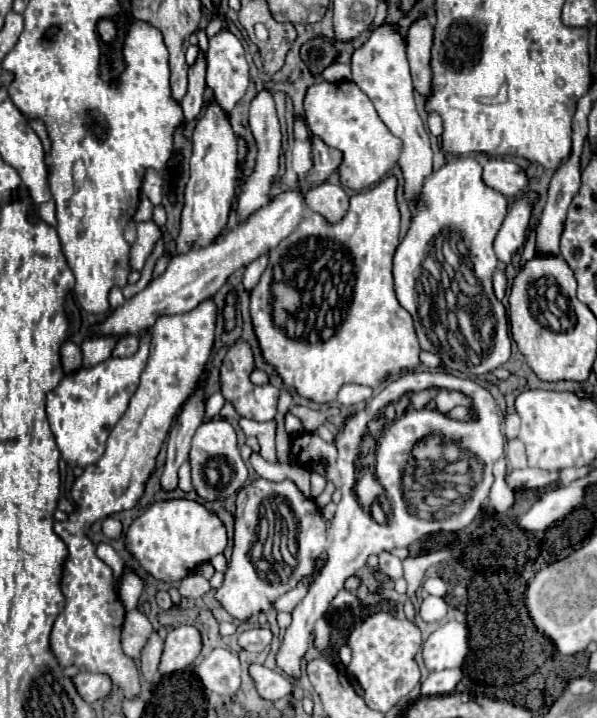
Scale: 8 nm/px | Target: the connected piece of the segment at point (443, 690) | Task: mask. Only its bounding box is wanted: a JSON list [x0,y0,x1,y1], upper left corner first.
[420,670,462,696]

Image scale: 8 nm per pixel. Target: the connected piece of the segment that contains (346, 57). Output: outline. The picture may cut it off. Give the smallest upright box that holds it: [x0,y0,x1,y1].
[324,46,352,82]

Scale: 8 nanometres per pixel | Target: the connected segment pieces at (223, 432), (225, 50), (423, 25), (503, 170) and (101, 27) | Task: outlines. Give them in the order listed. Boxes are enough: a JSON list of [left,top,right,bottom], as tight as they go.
[[190,418,248,502],[206,30,250,116],[408,20,432,98],[482,158,528,198],[98,18,116,46]]

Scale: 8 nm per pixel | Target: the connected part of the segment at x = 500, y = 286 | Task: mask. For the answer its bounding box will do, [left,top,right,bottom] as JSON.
[494,270,508,300]

